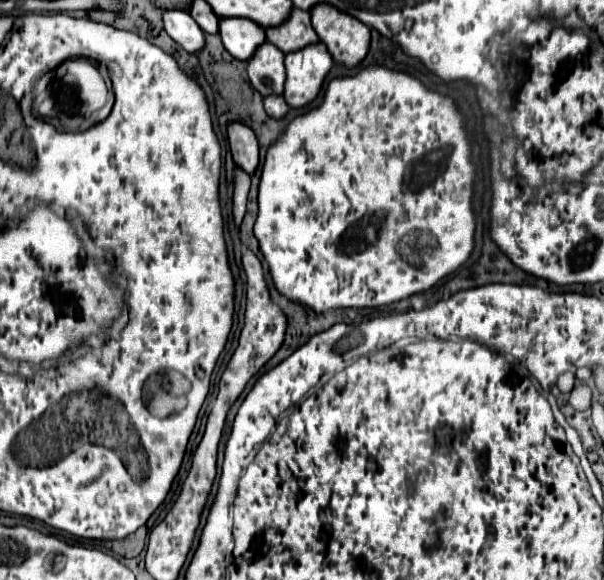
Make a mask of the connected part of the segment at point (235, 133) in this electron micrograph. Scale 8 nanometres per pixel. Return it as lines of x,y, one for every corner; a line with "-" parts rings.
229,123
229,145
235,165
253,175
259,165
259,143
255,133
243,123

